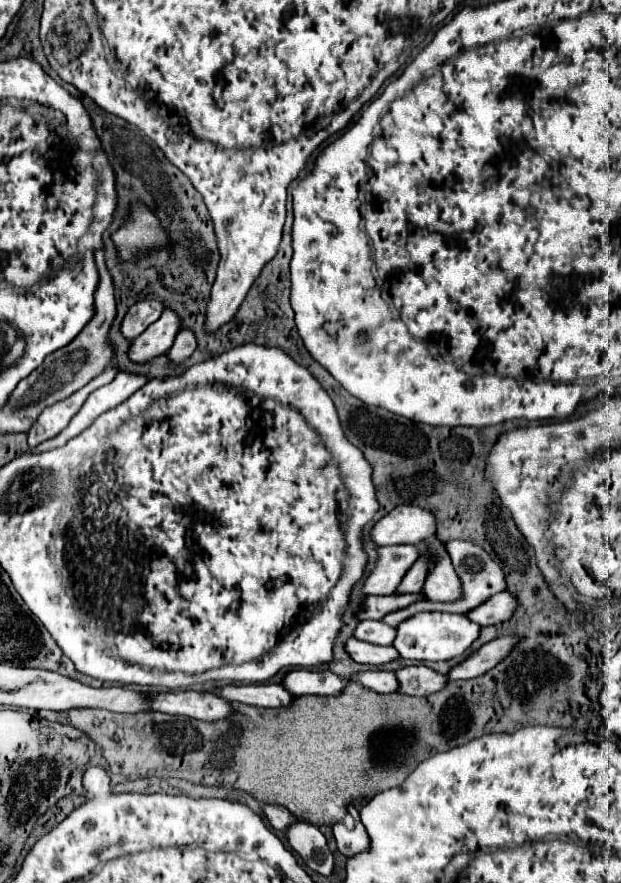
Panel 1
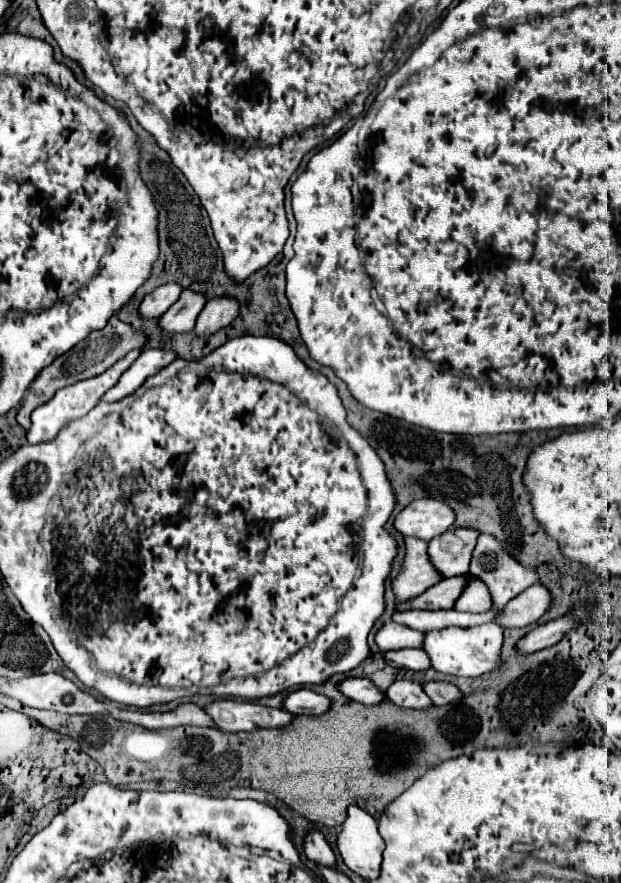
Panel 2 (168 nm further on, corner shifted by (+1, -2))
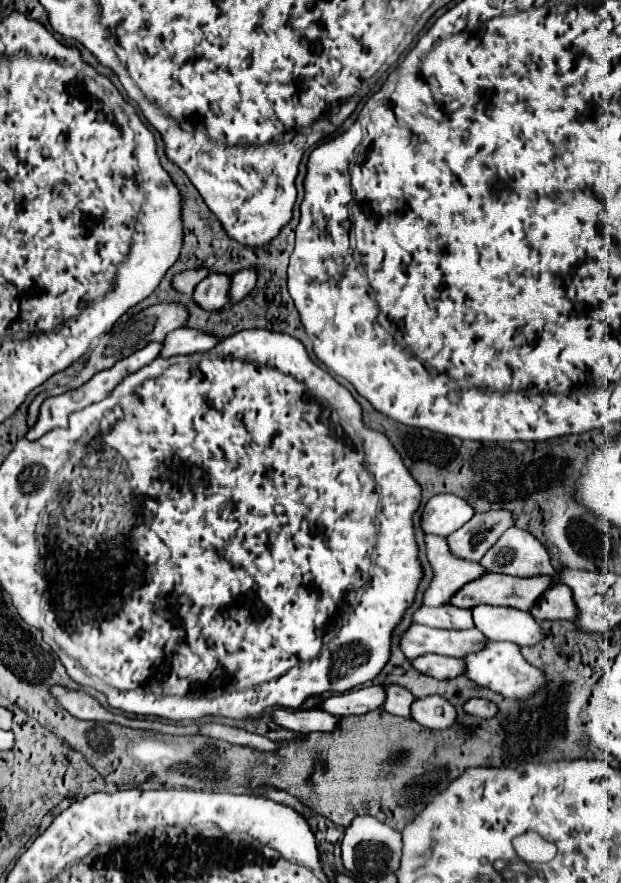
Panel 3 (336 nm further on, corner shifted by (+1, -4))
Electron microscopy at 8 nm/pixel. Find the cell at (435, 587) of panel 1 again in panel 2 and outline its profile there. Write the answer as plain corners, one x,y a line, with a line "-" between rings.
471,578
461,595
455,601
457,611
471,611
471,613
481,613
491,609
491,597
487,593
486,585
479,579

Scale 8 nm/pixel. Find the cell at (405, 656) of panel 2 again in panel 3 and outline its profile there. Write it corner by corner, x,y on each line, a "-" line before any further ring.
423,655
413,661
413,667
435,679
455,679
463,675
463,671
467,669
463,659
445,657
445,655

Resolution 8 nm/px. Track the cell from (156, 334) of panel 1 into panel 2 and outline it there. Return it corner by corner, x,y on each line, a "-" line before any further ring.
183,291
169,311
159,317
159,329
163,333
189,333
195,325
197,315
205,305
205,297
193,291

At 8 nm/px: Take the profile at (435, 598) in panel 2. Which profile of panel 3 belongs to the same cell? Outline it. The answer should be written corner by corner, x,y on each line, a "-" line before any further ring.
487,573
477,583
467,583
467,587
463,587
451,603
465,609
477,605
505,605
529,611
553,583
555,579
549,575
513,577
503,573

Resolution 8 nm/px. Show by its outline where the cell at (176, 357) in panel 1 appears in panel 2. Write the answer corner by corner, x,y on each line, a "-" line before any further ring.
211,299
207,301
207,305
203,307
203,311
197,317
195,323
195,335
197,337
207,337
217,333
219,329
227,327
235,313
237,313
239,305
235,305
235,299

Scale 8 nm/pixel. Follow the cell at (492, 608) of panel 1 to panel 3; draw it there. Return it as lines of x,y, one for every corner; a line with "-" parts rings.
559,581
555,583
555,587
551,587
551,591
547,591
547,595
543,595
543,599
539,599
539,603
531,609
531,615
539,621
545,621
545,619
575,621
579,615
579,609
573,601
571,589

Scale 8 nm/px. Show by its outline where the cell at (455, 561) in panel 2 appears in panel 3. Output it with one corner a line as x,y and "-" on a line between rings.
509,509
475,513
473,519
451,533
447,541
451,543
451,551
455,551
455,555
479,561
511,525
515,525
515,515

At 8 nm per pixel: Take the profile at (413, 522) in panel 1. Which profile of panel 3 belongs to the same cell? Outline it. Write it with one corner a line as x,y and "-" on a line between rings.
445,493
435,495
429,499
429,503
423,509
421,527
425,533
433,535
451,535
459,527
463,527
471,517
475,515
475,509
457,495

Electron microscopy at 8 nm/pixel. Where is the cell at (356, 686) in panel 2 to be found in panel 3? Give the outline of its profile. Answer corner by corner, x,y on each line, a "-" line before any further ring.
387,685
387,703
383,705
383,709
393,715
411,719
411,703
413,701
415,701
413,693
409,693
405,687

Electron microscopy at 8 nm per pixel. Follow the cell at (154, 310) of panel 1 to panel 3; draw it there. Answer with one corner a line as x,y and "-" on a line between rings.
207,267
187,269
187,271
183,271
183,273
179,273
179,275
175,275
175,277
173,277
173,287
175,287
175,289
179,289
181,293
191,295
191,293
195,291
197,283
199,283
199,281
203,281
207,275
209,275

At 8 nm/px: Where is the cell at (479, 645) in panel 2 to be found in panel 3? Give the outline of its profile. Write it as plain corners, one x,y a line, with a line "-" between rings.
489,643
487,649
479,651
479,655
467,655
467,671
465,675
475,681
481,687
489,687
491,691
513,699
513,701
529,701
531,697
535,697
545,685
547,685
547,677
543,671
539,671
537,667
529,665
519,647
515,647
515,643

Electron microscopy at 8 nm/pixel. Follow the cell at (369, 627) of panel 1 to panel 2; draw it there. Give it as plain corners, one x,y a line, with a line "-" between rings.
385,623
377,635
375,635
375,643
381,651
393,651
393,649
405,649
405,647
421,647
423,641
423,633
409,629
405,625
399,623

